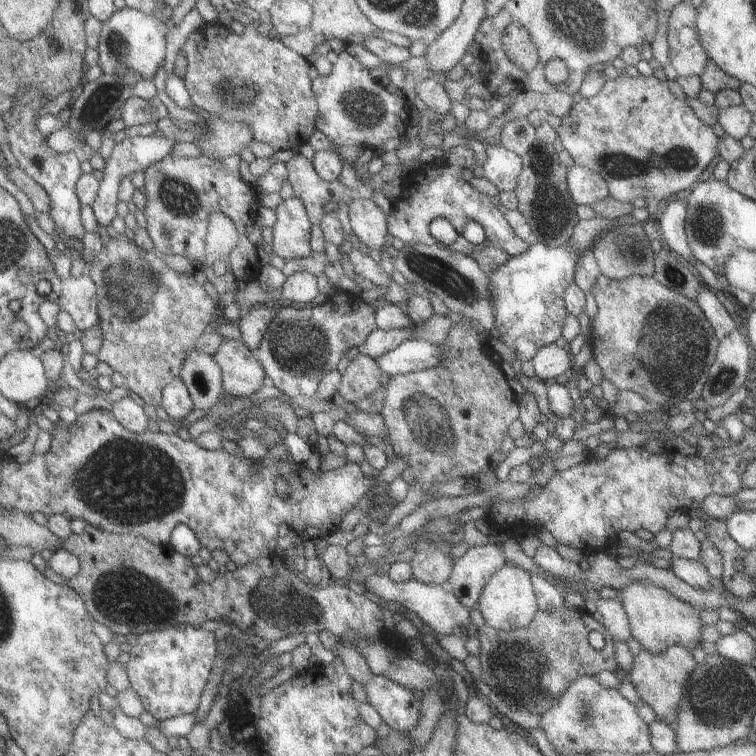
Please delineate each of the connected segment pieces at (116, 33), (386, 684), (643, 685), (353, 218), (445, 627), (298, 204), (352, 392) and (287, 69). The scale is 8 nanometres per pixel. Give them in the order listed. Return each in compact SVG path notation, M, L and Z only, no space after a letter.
M129 7L116 12L113 18L103 23L101 41L97 48L103 72L124 74L134 70L140 72L144 79L154 80L156 72L166 64L166 36L169 30L165 21L165 17L160 19Z
M375 675L368 682L362 682L366 704L372 706L392 731L407 736L420 720L421 700L408 688Z
M680 644L668 646L664 652L658 652L658 654L641 650L639 654L634 656L629 680L634 685L640 699L656 713L656 717L659 720L664 720L673 728L676 724L676 714L678 714L676 710L682 700L686 680L696 666L693 654Z
M354 198L349 204L349 222L359 242L368 249L382 250L385 247L388 221L386 214L373 200Z
M375 574L366 580L365 585L362 585L360 590L365 591L370 597L378 601L392 601L401 604L404 608L417 614L418 618L430 626L436 634L455 636L464 642L472 636L477 636L478 628L470 618L471 610L462 606L458 598L445 590L443 585L426 585L413 579L404 583L396 583L392 582L387 574Z
M288 198L275 209L278 217L274 229L274 254L284 260L307 258L314 254L312 248L313 221L302 198Z
M360 353L341 375L338 393L345 403L368 397L384 383L384 373L374 357Z
M220 21L198 30L181 49L189 61L189 70L183 81L193 104L198 108L226 121L250 124L258 142L268 143L276 151L292 151L308 143L310 136L317 130L318 116L321 115L317 94L310 79L312 64L306 56L286 46L278 32L266 34L262 29L262 26L246 24L244 32L236 34L227 26L227 22Z

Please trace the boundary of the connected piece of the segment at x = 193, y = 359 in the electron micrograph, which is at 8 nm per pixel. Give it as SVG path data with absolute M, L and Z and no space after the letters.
M194 350L186 360L181 378L193 394L195 407L210 410L224 396L224 374L214 356Z

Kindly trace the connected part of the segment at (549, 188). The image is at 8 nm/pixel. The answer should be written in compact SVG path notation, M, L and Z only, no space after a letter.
M536 140L521 158L523 164L522 172L518 176L517 186L513 191L518 200L517 210L526 218L537 241L553 246L569 242L579 218L577 216L577 205L571 200L567 188L567 169L560 164L559 153L552 143L542 143Z

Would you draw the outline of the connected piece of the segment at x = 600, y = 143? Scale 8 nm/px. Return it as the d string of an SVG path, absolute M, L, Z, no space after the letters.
M620 73L620 76L615 80L608 79L596 96L583 98L580 102L576 102L573 108L570 108L570 111L561 117L561 126L556 130L556 133L562 142L564 150L570 154L575 164L586 166L590 170L598 172L606 180L608 195L612 196L614 200L620 200L620 202L633 203L638 197L648 198L654 196L657 200L664 203L668 196L672 196L672 194L676 194L681 190L691 189L698 182L698 177L706 170L707 166L714 160L714 157L718 155L718 136L714 134L712 127L704 124L702 120L698 120L687 102L679 100L670 92L667 80L658 80L653 75L648 76L648 78L642 75L631 78L624 73Z

